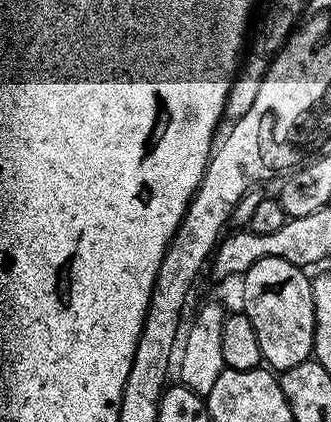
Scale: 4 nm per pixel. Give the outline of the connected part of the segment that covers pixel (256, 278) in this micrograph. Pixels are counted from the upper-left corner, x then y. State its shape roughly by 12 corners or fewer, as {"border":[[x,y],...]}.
{"border":[[285,259],[244,273],[247,314],[272,370],[315,352],[312,278]]}

